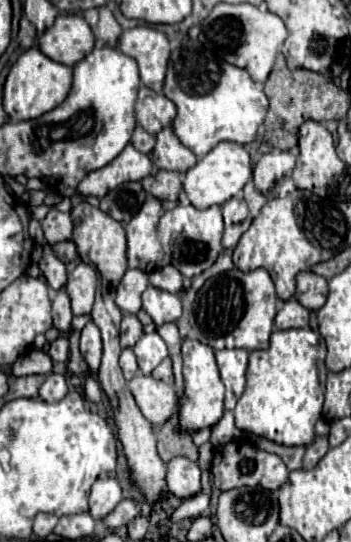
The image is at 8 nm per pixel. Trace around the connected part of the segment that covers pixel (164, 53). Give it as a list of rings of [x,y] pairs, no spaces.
[[[135,26],[123,30],[123,34],[119,36],[119,50],[125,56],[137,60],[141,82],[151,90],[161,92],[171,52],[165,34],[149,26]]]

